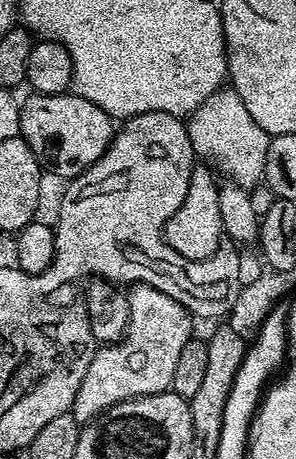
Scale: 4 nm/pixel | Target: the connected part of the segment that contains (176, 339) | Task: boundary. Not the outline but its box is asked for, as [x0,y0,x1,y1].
[70,282,194,424]

